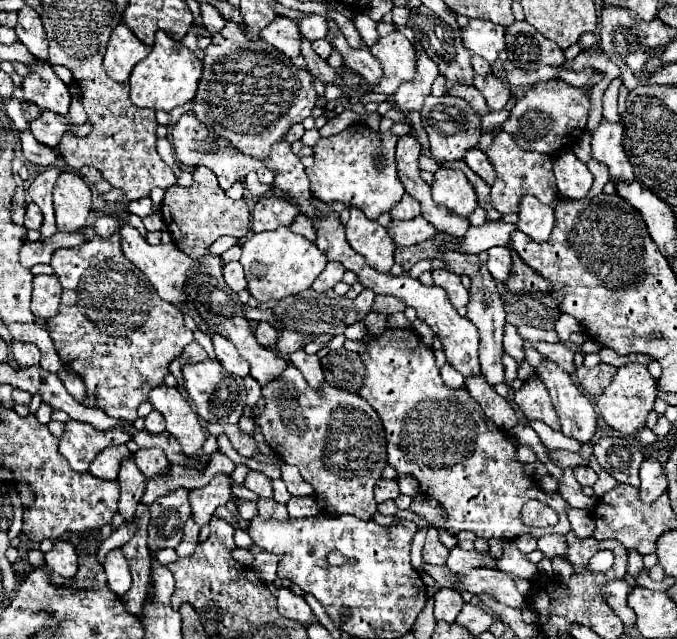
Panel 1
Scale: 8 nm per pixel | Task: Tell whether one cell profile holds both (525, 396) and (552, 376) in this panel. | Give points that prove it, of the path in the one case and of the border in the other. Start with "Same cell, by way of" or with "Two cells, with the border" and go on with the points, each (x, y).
Two cells, with the border (536, 373), (541, 377), (549, 391), (550, 399), (554, 403), (558, 419), (562, 424), (562, 431)

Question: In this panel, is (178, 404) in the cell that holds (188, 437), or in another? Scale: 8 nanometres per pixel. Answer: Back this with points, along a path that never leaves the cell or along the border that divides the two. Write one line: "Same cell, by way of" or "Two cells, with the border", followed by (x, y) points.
Same cell, by way of (183, 421)

